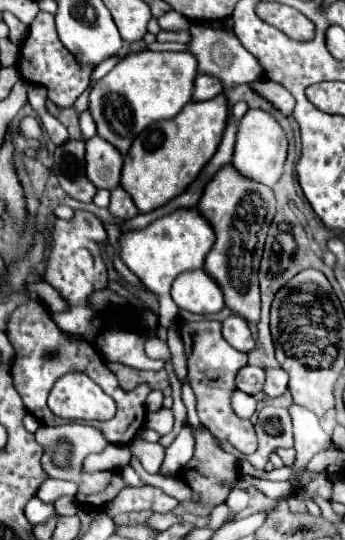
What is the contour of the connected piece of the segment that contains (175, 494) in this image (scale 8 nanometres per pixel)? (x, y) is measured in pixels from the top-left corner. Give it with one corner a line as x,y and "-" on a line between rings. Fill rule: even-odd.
135,456
131,457
129,465
136,471
144,483
162,489
166,494
169,494
169,496
173,498
177,498
177,500
193,500
191,488
187,488
187,484
185,484
181,478
149,474
144,470

